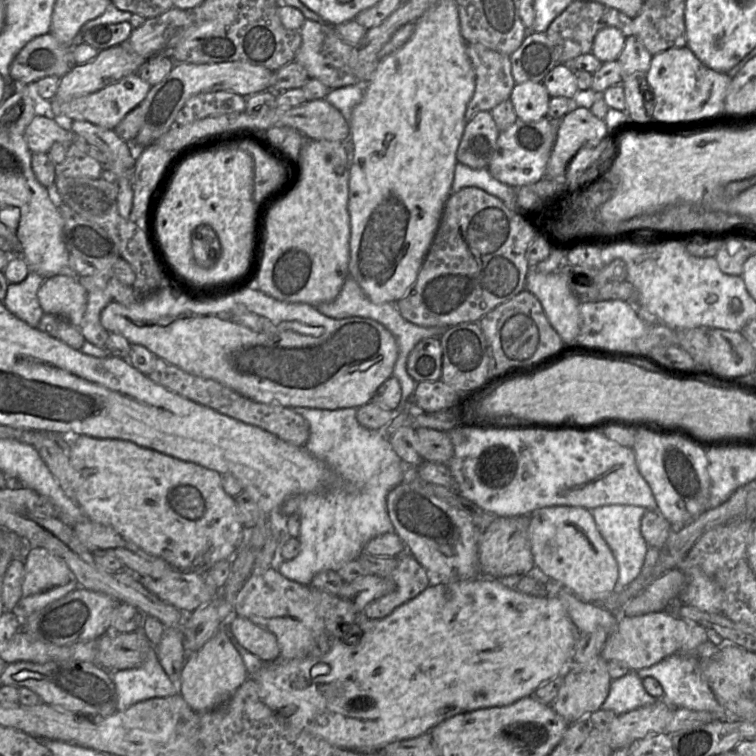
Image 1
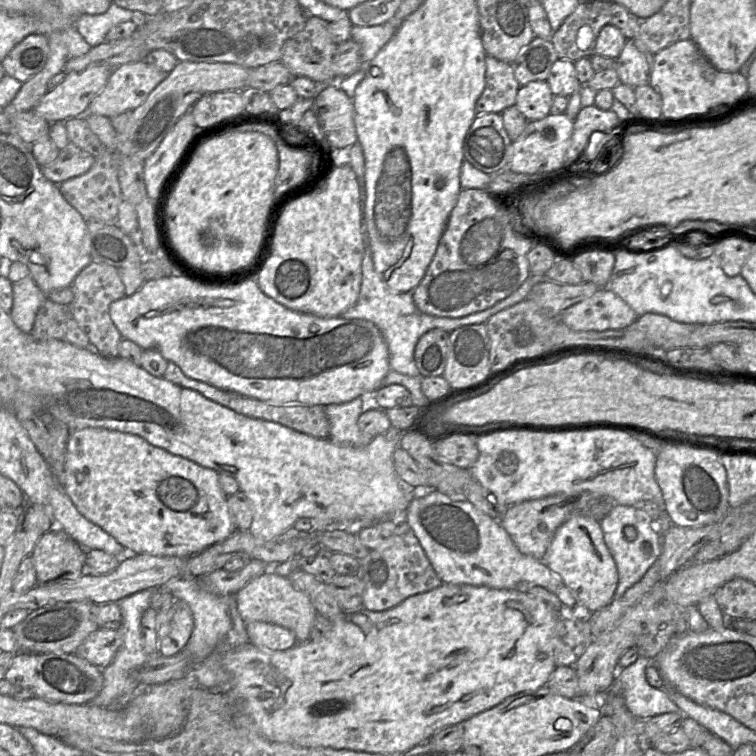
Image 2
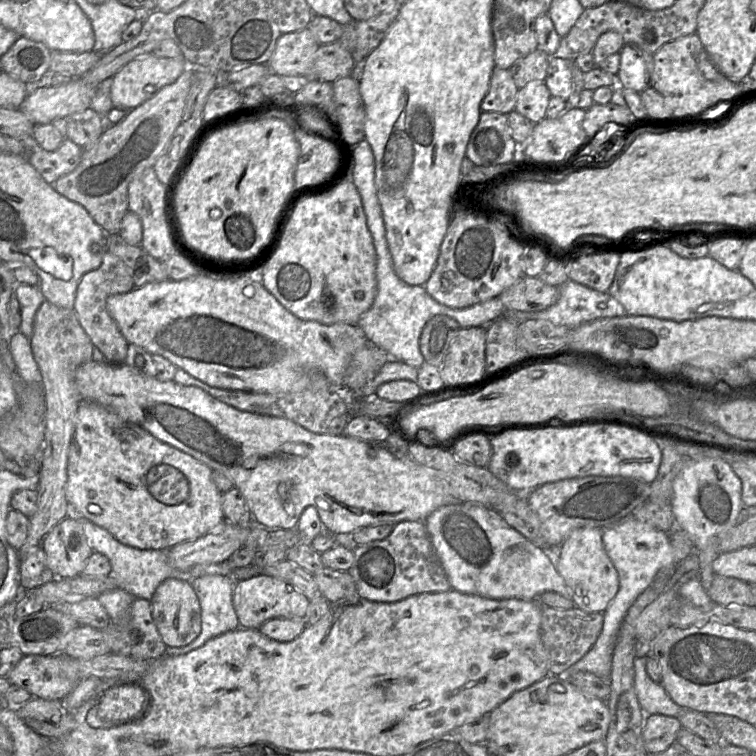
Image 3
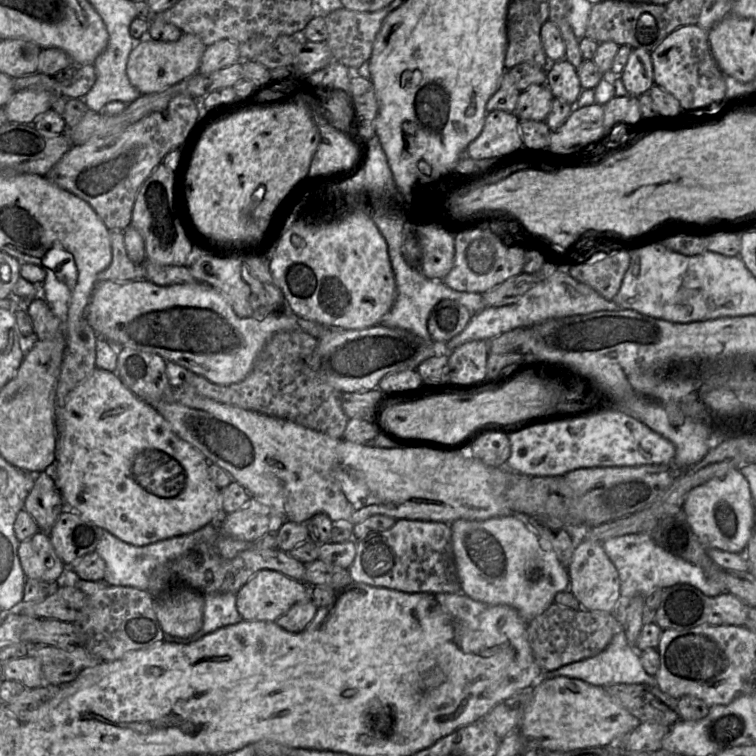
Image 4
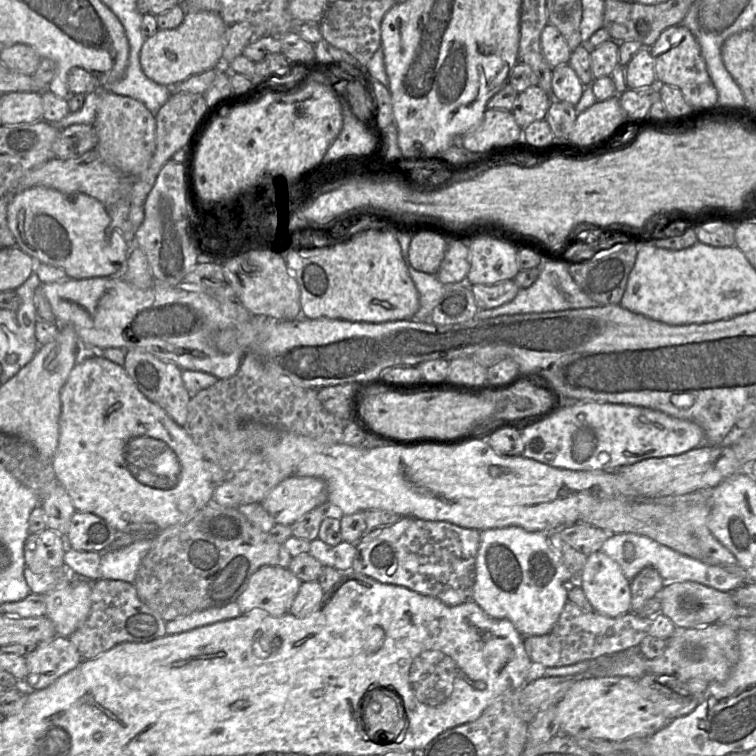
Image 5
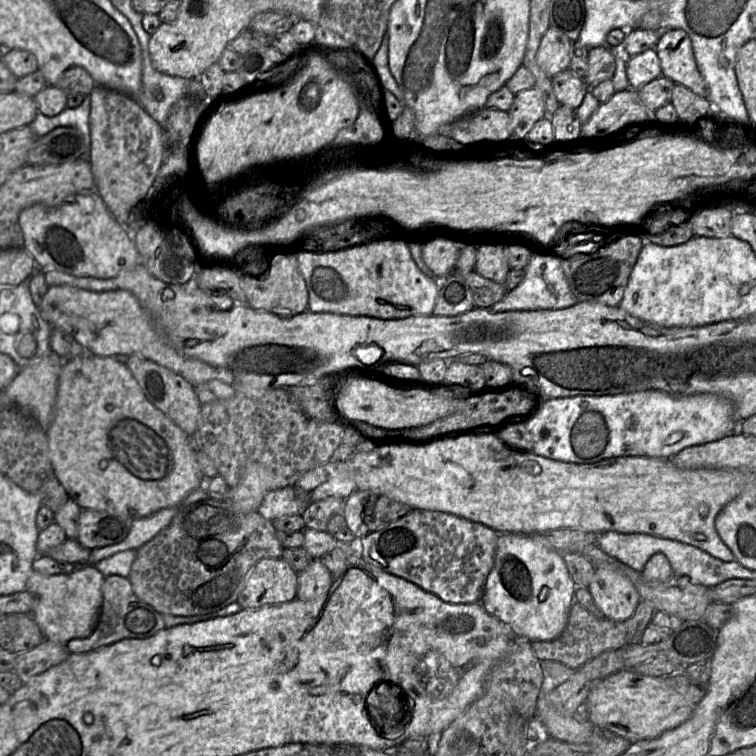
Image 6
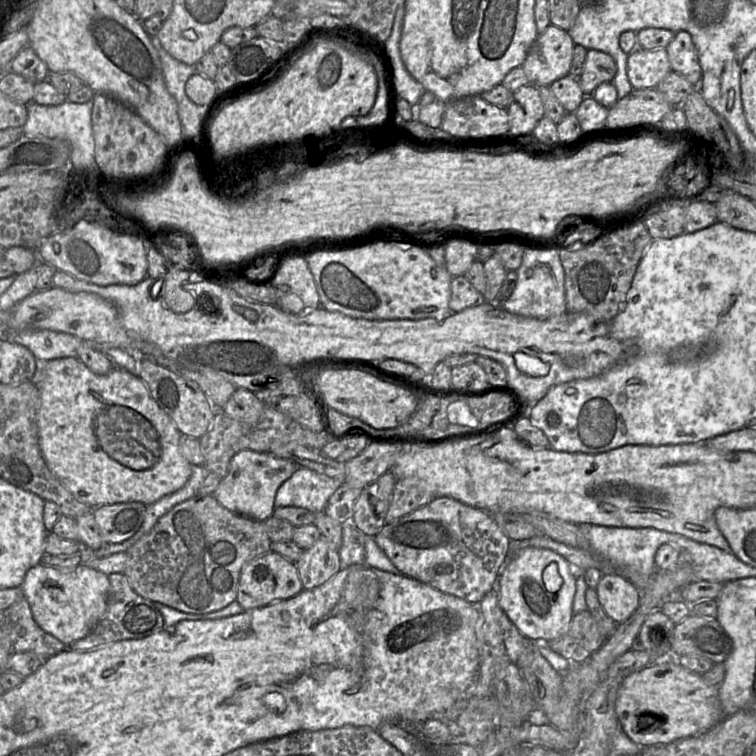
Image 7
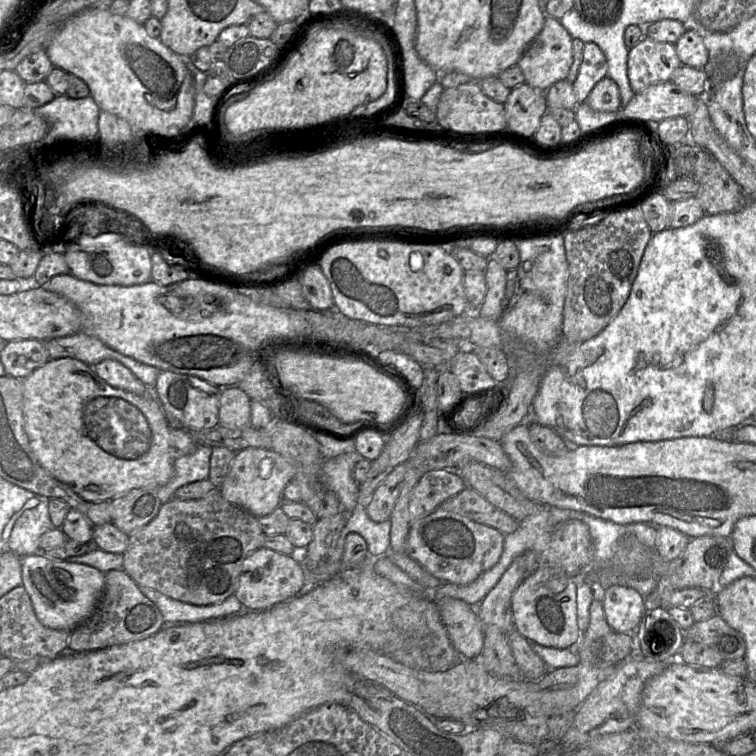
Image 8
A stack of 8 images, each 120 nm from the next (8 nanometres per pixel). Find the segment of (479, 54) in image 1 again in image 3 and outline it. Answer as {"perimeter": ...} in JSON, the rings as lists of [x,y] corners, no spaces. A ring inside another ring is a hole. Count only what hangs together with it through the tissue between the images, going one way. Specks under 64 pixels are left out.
{"perimeter":[[[495,66],[489,90],[480,104],[481,111],[509,114],[515,110],[518,90],[510,70]]]}

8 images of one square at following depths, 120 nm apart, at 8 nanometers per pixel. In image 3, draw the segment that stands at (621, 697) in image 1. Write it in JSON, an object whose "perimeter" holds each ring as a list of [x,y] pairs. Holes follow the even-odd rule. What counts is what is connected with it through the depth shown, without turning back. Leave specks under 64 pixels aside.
{"perimeter":[[[648,656],[635,658],[634,669],[634,692],[639,705],[646,715],[660,714],[676,717],[682,712],[679,707],[666,693],[661,684],[653,682],[646,672]]]}

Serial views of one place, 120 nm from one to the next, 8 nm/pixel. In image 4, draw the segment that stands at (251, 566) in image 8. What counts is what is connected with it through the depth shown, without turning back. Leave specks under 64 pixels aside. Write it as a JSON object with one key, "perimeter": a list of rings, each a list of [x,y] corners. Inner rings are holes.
{"perimeter":[[[261,570],[235,594],[236,608],[245,621],[275,621],[295,604],[309,598],[310,587],[272,570]]]}

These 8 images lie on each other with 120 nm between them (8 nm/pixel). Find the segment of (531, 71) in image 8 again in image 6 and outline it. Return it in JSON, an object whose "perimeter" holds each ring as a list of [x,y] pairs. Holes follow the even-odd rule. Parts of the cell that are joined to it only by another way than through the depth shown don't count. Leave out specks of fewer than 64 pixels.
{"perimeter":[[[549,27],[543,35],[536,61],[545,74],[552,78],[569,68],[573,41],[557,28]]]}

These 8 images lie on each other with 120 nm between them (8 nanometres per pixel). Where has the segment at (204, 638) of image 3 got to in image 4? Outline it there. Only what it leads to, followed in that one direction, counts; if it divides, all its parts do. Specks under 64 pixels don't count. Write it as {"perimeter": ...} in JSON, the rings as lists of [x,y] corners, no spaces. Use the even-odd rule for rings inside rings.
{"perimeter":[[[233,593],[203,594],[204,608],[201,629],[187,638],[164,634],[164,640],[171,643],[187,644],[199,640],[219,628],[239,623],[242,618],[236,608],[236,595]]]}

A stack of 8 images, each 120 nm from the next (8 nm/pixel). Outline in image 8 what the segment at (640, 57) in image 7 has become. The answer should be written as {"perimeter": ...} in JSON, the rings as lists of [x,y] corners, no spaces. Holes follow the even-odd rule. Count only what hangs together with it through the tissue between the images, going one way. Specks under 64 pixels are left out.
{"perimeter":[[[643,37],[628,52],[627,73],[634,93],[647,87],[669,81],[675,69],[682,64],[675,45]]]}

